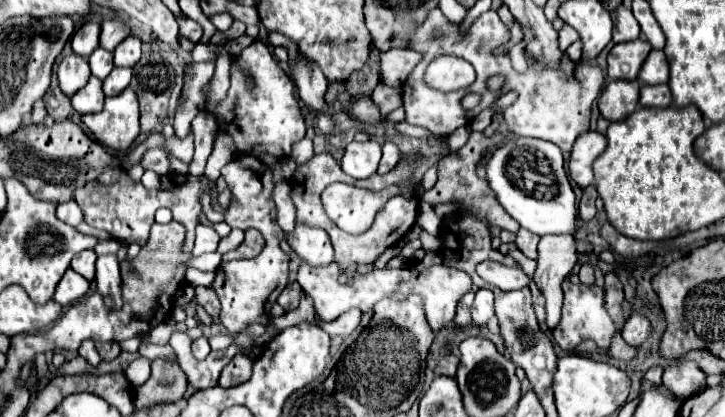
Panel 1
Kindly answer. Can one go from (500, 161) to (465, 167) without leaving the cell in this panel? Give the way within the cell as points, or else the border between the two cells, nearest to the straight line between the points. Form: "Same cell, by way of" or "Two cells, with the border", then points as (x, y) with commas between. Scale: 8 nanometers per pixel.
Two cells, with the border (486, 179), (489, 183), (489, 188), (494, 192), (494, 199), (497, 199), (497, 202), (503, 206), (505, 212), (509, 215)

